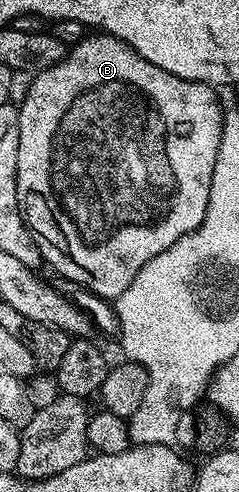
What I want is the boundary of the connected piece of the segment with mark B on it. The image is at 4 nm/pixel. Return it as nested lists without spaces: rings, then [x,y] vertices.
[[[93,32],[82,38],[75,48],[66,53],[65,59],[38,73],[35,80],[30,81],[27,100],[19,103],[21,156],[17,201],[21,203],[27,225],[37,240],[42,259],[47,266],[49,262],[54,275],[77,282],[100,298],[115,300],[125,291],[127,284],[131,284],[147,260],[159,256],[159,252],[175,244],[175,240],[203,224],[211,176],[215,172],[215,156],[219,156],[223,105],[217,99],[217,94],[218,91],[212,86],[183,80],[179,76],[171,76],[171,72],[163,72],[163,68],[155,68],[155,64],[143,60],[139,52],[128,49],[123,40],[104,32]]]

